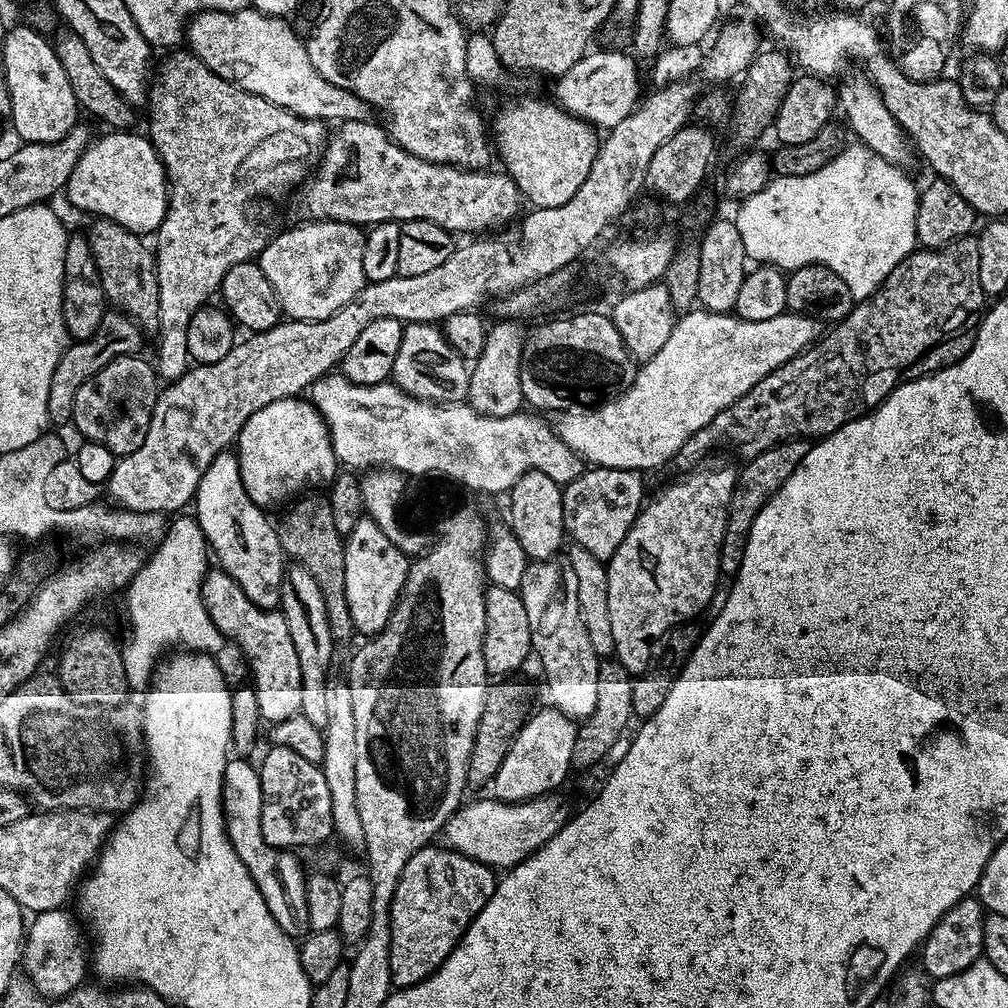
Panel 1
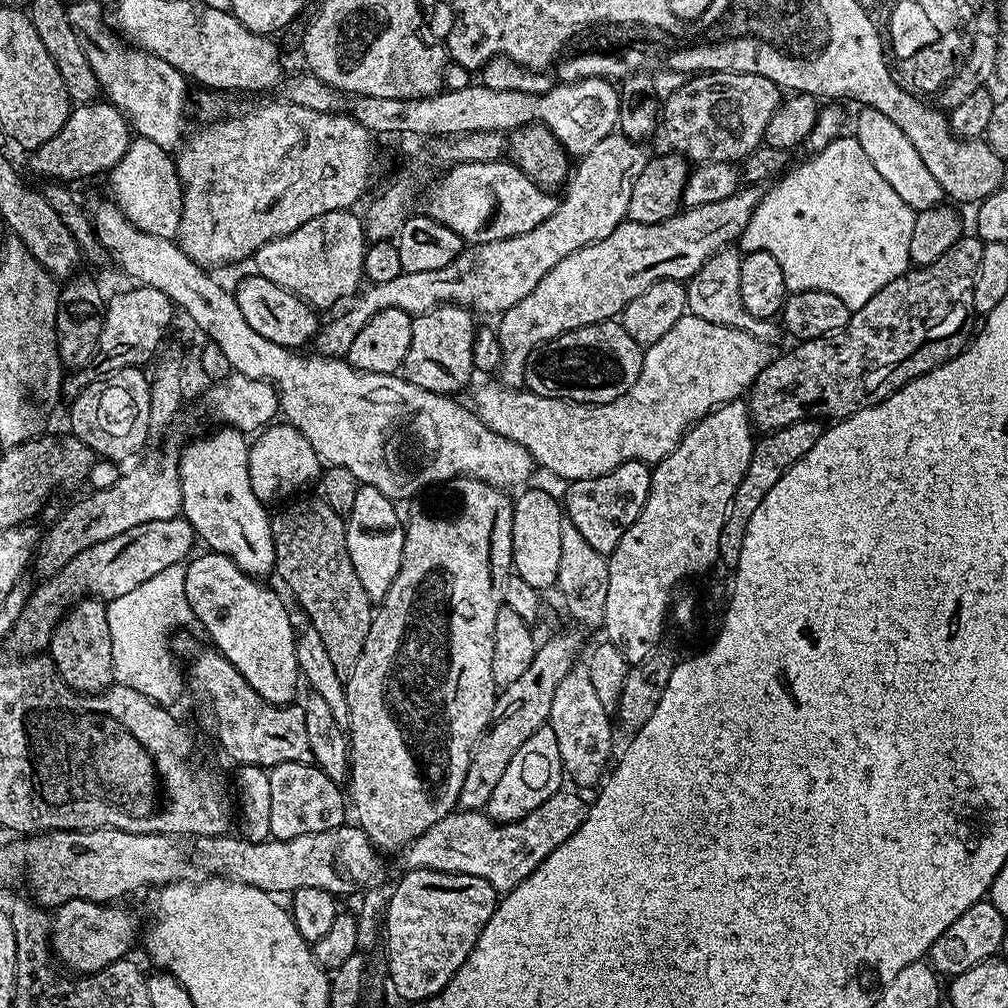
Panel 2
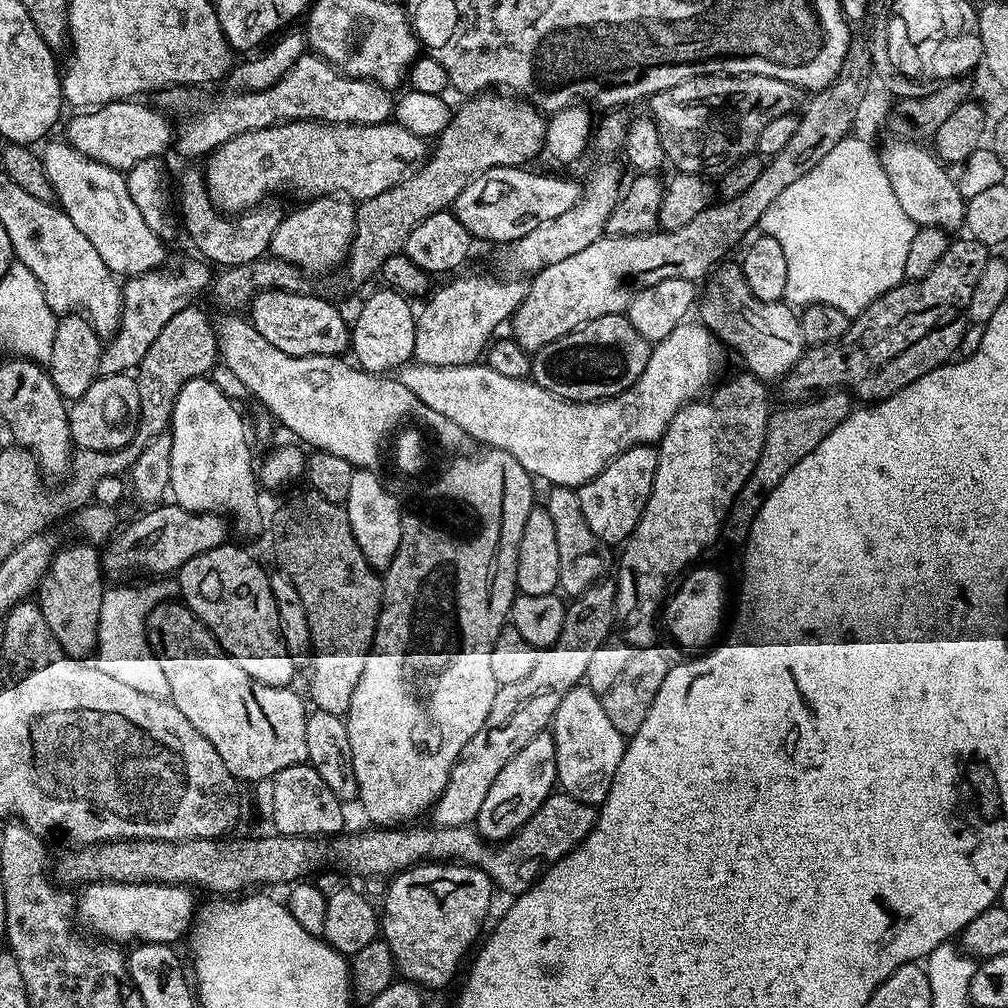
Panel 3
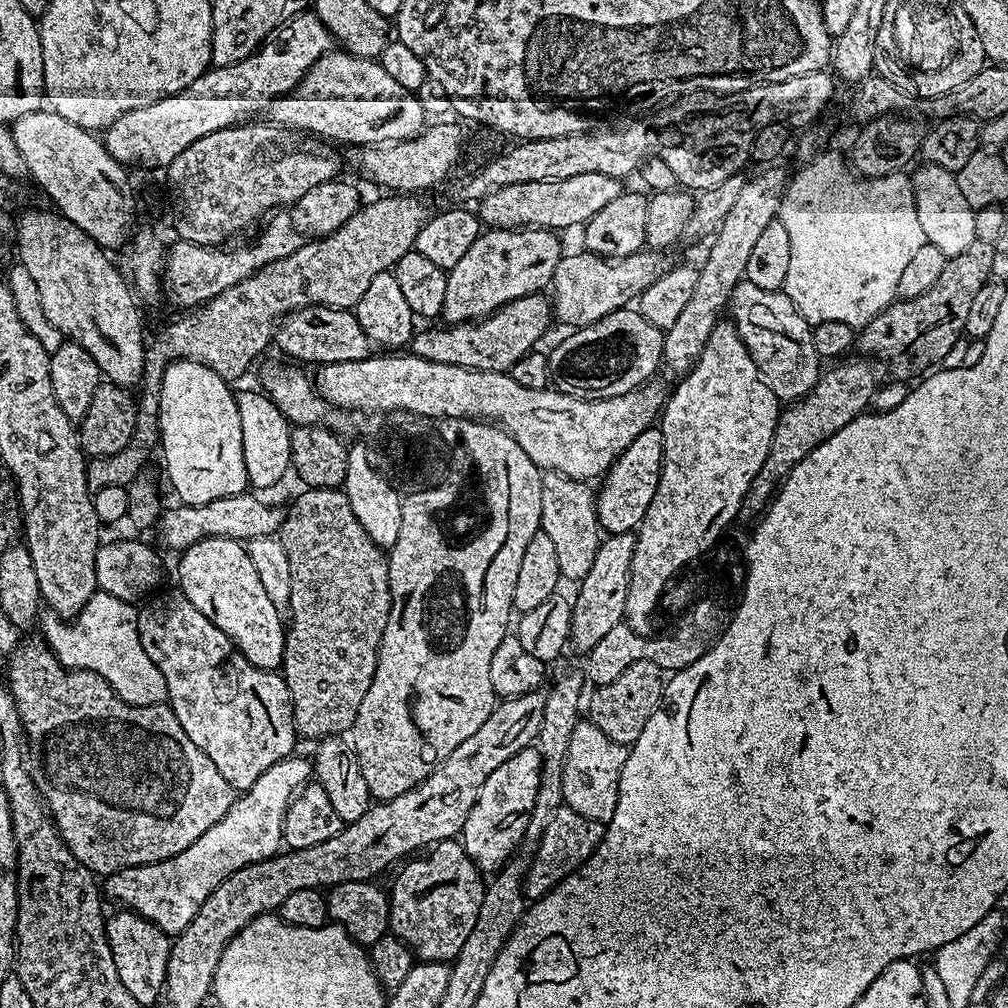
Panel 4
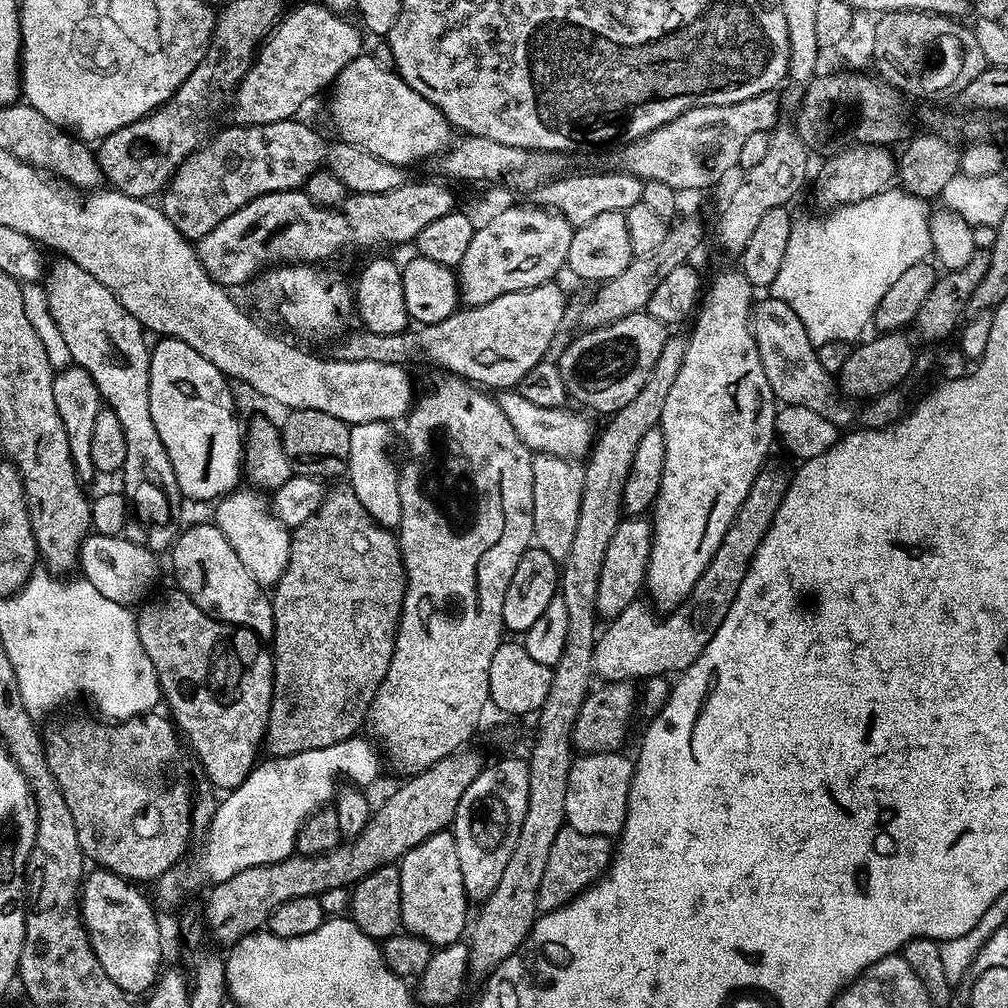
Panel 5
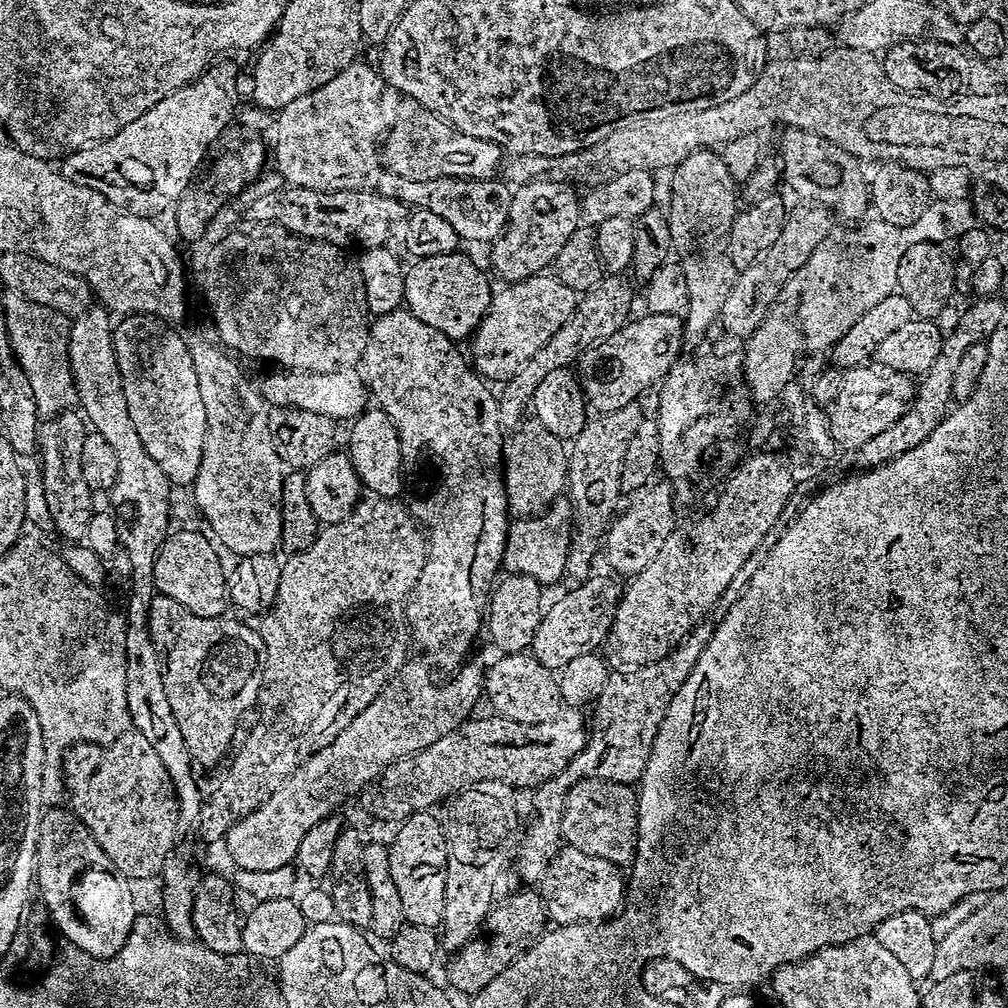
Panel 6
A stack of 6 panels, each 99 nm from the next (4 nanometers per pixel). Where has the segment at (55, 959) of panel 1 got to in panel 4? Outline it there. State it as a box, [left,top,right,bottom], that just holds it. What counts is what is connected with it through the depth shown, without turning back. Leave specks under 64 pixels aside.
[102,754,313,938]

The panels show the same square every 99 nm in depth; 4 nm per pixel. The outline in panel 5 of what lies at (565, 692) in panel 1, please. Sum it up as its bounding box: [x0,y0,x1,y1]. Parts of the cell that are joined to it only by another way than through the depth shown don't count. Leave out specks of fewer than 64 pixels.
[564,751,634,837]

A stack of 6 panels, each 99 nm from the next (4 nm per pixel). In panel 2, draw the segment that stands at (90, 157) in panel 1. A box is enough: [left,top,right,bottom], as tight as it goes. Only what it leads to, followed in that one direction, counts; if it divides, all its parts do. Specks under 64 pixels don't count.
[107,139,184,237]

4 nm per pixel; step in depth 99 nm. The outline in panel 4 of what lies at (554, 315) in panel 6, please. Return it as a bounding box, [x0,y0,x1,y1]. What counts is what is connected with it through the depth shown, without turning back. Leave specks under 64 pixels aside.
[274,295,553,373]

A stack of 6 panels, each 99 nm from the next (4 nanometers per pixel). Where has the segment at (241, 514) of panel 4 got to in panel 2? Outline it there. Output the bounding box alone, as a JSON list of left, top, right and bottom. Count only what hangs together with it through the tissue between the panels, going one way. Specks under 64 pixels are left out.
[12,516,196,654]

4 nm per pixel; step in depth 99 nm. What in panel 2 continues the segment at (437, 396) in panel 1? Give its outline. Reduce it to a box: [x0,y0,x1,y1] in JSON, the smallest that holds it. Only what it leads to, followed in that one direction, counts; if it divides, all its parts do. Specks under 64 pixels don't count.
[402,304,478,394]

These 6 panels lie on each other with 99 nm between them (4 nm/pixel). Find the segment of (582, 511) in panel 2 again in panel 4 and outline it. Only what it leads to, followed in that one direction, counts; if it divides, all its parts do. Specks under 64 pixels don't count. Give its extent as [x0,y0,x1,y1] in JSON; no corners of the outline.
[595,426,664,534]

